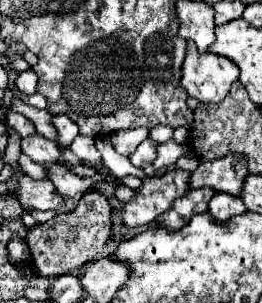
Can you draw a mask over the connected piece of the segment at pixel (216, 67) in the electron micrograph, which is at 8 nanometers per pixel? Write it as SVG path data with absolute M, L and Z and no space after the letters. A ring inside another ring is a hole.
M187 41L187 53L183 61L181 87L189 97L201 103L219 103L229 95L231 85L239 77L239 67L231 59L219 59L219 55L199 53L195 43Z

